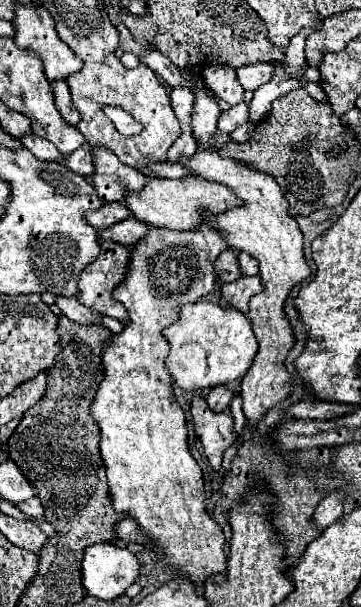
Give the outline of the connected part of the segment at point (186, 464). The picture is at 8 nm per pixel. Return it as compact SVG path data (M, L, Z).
M207 223L195 231L167 231L161 227L151 227L151 235L147 235L143 243L135 245L127 279L113 291L113 299L127 307L129 321L123 323L123 333L113 335L109 345L103 349L101 359L105 365L105 377L91 405L91 413L95 415L95 421L101 429L101 455L105 461L107 483L115 509L119 513L125 511L129 517L137 519L139 529L153 541L161 561L175 565L199 587L209 575L227 571L227 557L223 551L225 537L221 527L205 511L201 467L189 453L185 413L173 397L173 381L165 365L169 345L163 337L163 329L175 323L179 309L185 303L195 303L215 289L217 271L213 263L227 249L229 243L225 241L225 235Z

